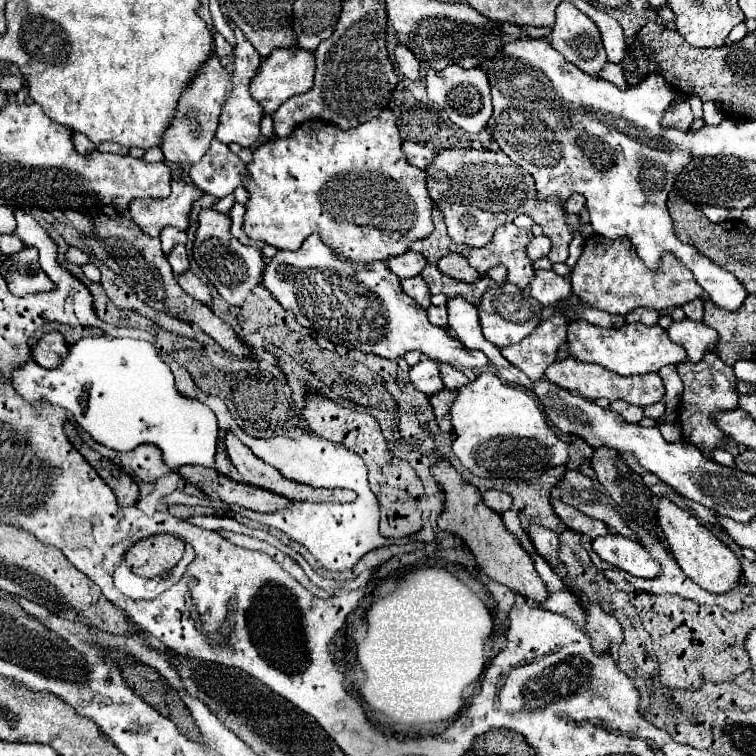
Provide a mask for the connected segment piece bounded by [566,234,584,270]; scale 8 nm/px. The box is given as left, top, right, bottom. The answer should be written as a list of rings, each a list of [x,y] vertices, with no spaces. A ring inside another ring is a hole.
[[[576,234],[574,240],[570,242],[570,256],[568,256],[568,260],[566,260],[566,266],[568,266],[570,270],[576,266],[578,258],[580,258],[580,254],[582,254],[582,242],[584,242],[584,238],[582,238],[580,234]]]

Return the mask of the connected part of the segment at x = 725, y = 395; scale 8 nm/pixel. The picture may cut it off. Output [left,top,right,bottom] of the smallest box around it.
[676,352,738,458]

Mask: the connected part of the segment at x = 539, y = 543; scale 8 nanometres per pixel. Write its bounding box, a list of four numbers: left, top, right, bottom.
[532,526,558,566]

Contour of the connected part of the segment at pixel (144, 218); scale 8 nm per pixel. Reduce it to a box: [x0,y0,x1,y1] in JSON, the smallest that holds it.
[128,180,202,236]

